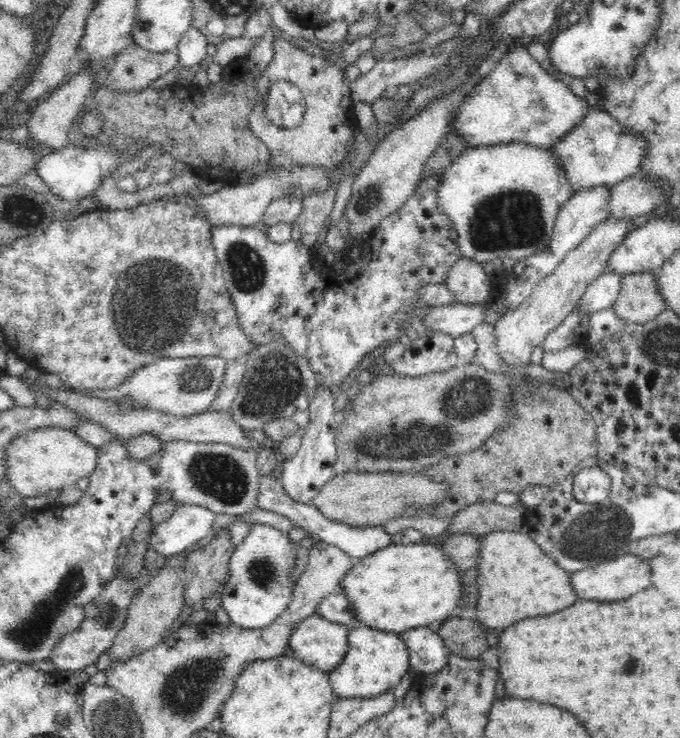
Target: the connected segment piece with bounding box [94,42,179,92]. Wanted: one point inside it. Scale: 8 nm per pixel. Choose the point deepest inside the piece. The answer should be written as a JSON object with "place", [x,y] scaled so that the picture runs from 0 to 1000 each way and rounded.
{"place":[199,92]}

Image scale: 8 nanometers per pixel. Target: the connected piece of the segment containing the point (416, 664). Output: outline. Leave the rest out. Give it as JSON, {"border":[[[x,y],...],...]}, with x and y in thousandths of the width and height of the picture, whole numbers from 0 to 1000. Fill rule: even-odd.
{"border":[[[615,850],[588,859],[600,877],[610,916],[640,912],[653,905],[665,886],[650,863],[631,850]]]}

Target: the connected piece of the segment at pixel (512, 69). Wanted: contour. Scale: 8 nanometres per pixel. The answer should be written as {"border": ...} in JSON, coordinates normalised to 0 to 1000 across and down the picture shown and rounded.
{"border":[[[760,65],[744,72],[729,92],[684,130],[663,165],[660,182],[675,182],[688,201],[700,198],[724,198],[726,195],[750,195],[772,192],[791,201],[810,201],[838,176],[856,165],[865,152],[862,134],[844,129],[837,117],[812,104],[782,79],[774,65]]]}

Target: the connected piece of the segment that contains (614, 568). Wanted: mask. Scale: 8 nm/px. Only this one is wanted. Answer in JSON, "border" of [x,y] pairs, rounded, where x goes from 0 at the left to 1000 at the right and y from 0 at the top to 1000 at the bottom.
{"border":[[[915,751],[891,762],[868,766],[865,770],[840,776],[840,793],[850,810],[856,813],[882,813],[882,816],[906,816],[926,810],[947,799],[956,791],[956,764],[953,756],[941,756],[935,751]]]}

